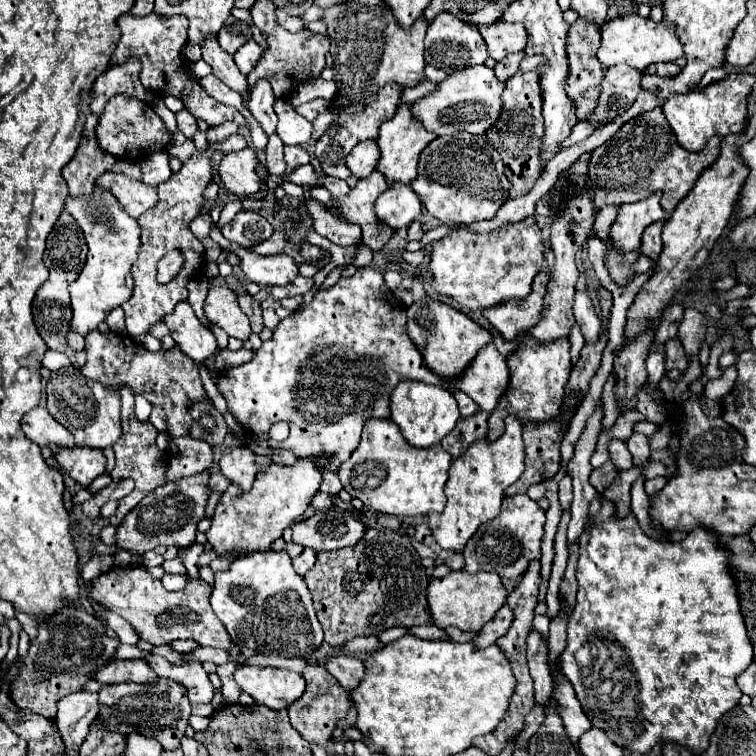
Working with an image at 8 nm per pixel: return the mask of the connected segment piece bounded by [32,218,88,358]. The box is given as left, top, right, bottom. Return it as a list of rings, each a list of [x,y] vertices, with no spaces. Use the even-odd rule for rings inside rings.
[[[58,218],[58,222],[54,224],[54,230],[48,236],[46,252],[44,252],[44,266],[50,270],[50,278],[40,286],[40,290],[36,292],[36,298],[32,302],[34,324],[38,328],[38,334],[42,336],[42,340],[46,342],[46,346],[50,350],[62,352],[68,358],[74,356],[74,350],[68,348],[68,344],[66,344],[66,334],[70,332],[70,320],[72,320],[68,286],[82,272],[82,266],[86,262],[86,250],[88,250],[86,240],[84,240],[84,234],[82,234],[80,226],[76,224],[76,220],[74,218]]]

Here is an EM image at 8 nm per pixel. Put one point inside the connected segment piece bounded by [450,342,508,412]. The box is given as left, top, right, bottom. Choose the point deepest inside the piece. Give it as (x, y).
(486, 379)

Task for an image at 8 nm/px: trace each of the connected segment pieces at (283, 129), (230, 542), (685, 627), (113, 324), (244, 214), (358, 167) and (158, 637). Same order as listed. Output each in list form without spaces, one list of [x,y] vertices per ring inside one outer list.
[[[276,100],[274,110],[278,114],[278,136],[284,144],[306,144],[312,138],[312,124],[296,114],[288,100]]]
[[[298,458],[294,466],[282,466],[270,462],[256,474],[254,486],[250,492],[242,492],[240,486],[230,484],[224,496],[220,498],[212,526],[206,532],[208,542],[218,554],[232,552],[238,548],[240,554],[268,550],[270,544],[282,536],[282,530],[294,524],[294,518],[300,518],[310,506],[314,494],[322,484],[322,466],[308,458]]]
[[[628,514],[624,520],[610,518],[606,522],[594,524],[592,528],[584,530],[580,536],[580,560],[578,560],[578,570],[576,570],[578,596],[576,596],[576,606],[572,610],[572,616],[568,620],[568,640],[566,640],[568,644],[562,652],[560,668],[564,676],[572,682],[576,696],[584,712],[588,714],[592,726],[596,726],[598,730],[604,730],[608,738],[616,746],[620,746],[624,752],[646,754],[656,744],[676,742],[678,746],[684,746],[692,750],[694,754],[700,754],[708,748],[708,740],[718,720],[728,710],[732,710],[742,698],[742,692],[736,686],[736,676],[752,664],[752,644],[746,634],[744,618],[740,614],[736,582],[730,576],[730,568],[728,568],[728,554],[724,548],[720,548],[720,542],[716,540],[718,536],[714,532],[698,528],[698,530],[692,530],[688,538],[684,538],[682,542],[660,542],[642,532],[634,514]]]
[[[120,306],[114,308],[106,318],[110,331],[116,334],[125,333],[125,314]]]
[[[248,210],[238,212],[232,222],[222,226],[224,238],[240,244],[242,248],[250,248],[264,242],[266,238],[272,236],[272,232],[274,230],[264,216],[260,216],[258,212],[248,212]]]
[[[364,140],[358,142],[356,148],[352,148],[352,152],[346,158],[346,164],[356,178],[368,178],[368,174],[372,174],[372,170],[376,168],[378,160],[380,160],[380,148],[376,146],[376,142]]]
[[[124,566],[112,568],[94,578],[90,598],[100,606],[104,606],[106,610],[116,612],[124,620],[128,620],[136,630],[136,634],[140,636],[140,640],[150,642],[154,646],[166,644],[176,638],[184,638],[194,640],[202,646],[214,646],[230,652],[232,640],[208,602],[210,590],[212,590],[210,584],[206,584],[204,580],[190,578],[190,584],[184,590],[166,592],[160,586],[160,580],[152,578],[142,566]]]

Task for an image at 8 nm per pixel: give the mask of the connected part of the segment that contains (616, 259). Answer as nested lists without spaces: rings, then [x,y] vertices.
[[[612,246],[606,248],[606,268],[610,278],[618,284],[618,286],[628,286],[628,282],[634,278],[634,270],[632,264],[638,260],[640,250],[628,252],[628,254],[620,254],[618,250],[612,250]]]

